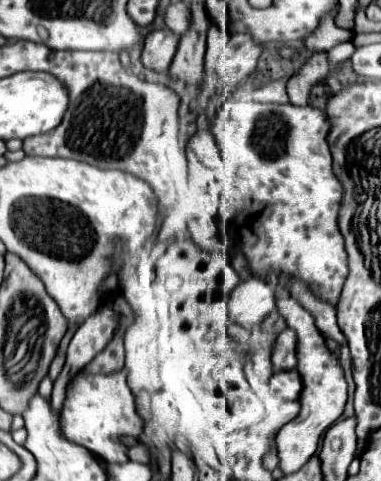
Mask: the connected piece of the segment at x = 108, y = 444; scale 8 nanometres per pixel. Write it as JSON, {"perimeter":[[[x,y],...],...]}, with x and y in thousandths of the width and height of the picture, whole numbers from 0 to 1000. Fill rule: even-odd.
{"perimeter":[[[297,773],[297,778],[207,778],[192,786],[171,844],[160,852],[160,902],[181,919],[197,919],[207,927],[223,927],[260,952],[281,960],[328,960],[333,952],[333,927],[307,919],[312,906],[349,906],[365,911],[375,881],[360,865],[349,819],[328,794],[328,773]]]}

